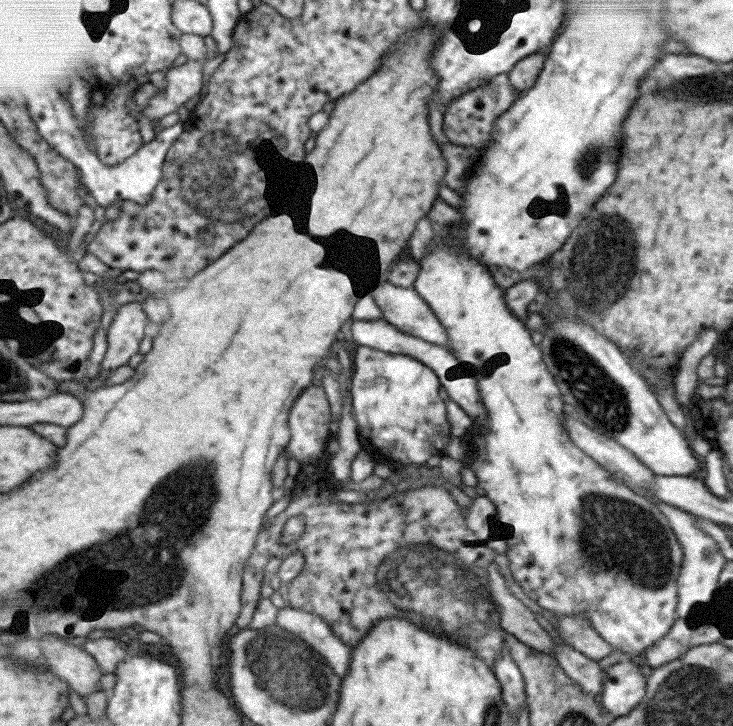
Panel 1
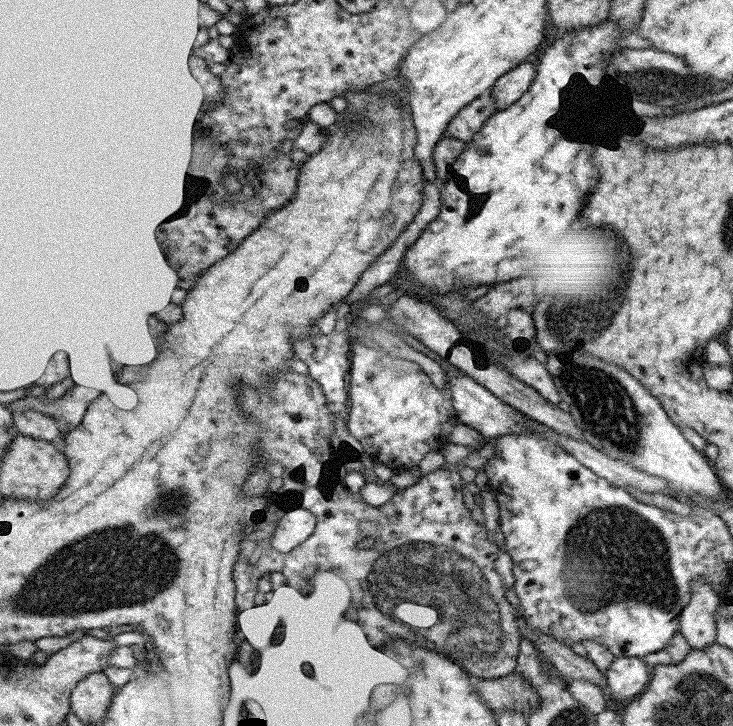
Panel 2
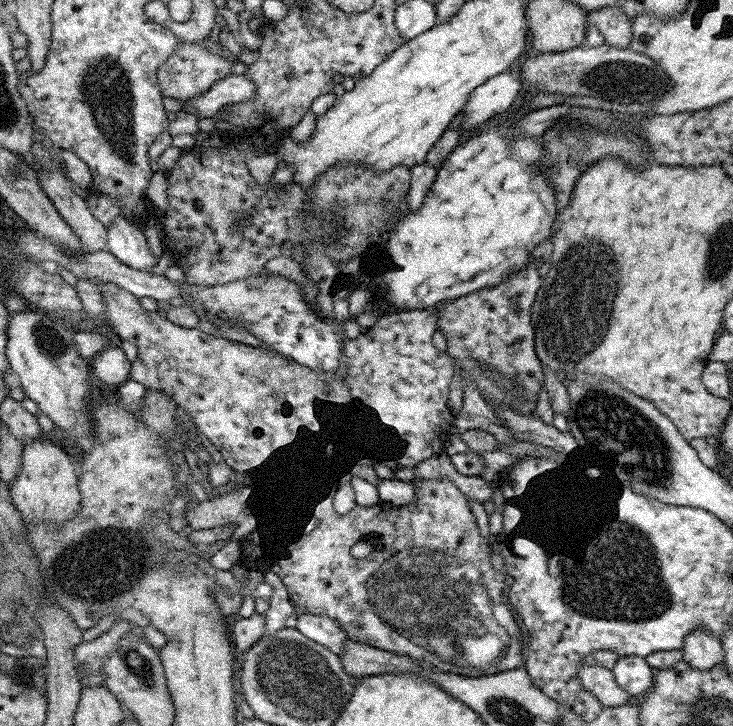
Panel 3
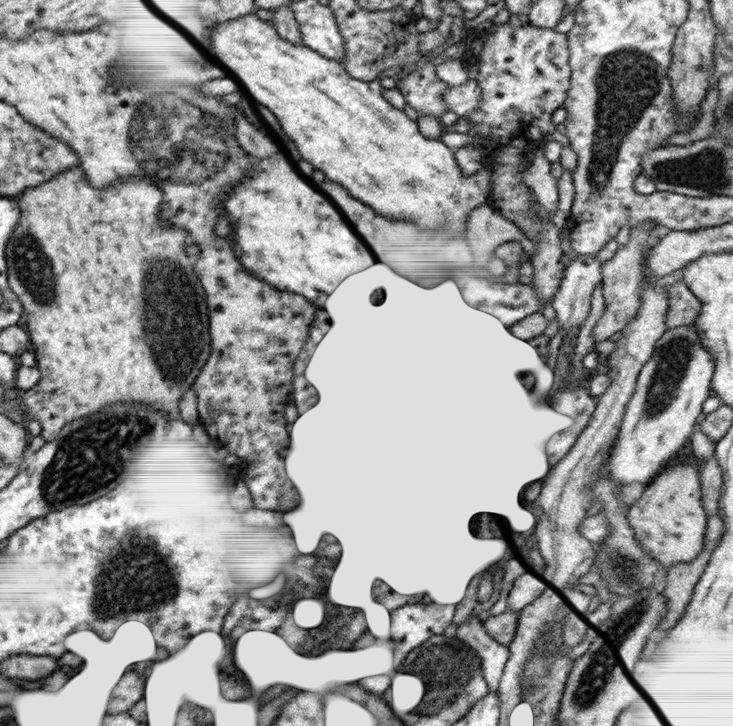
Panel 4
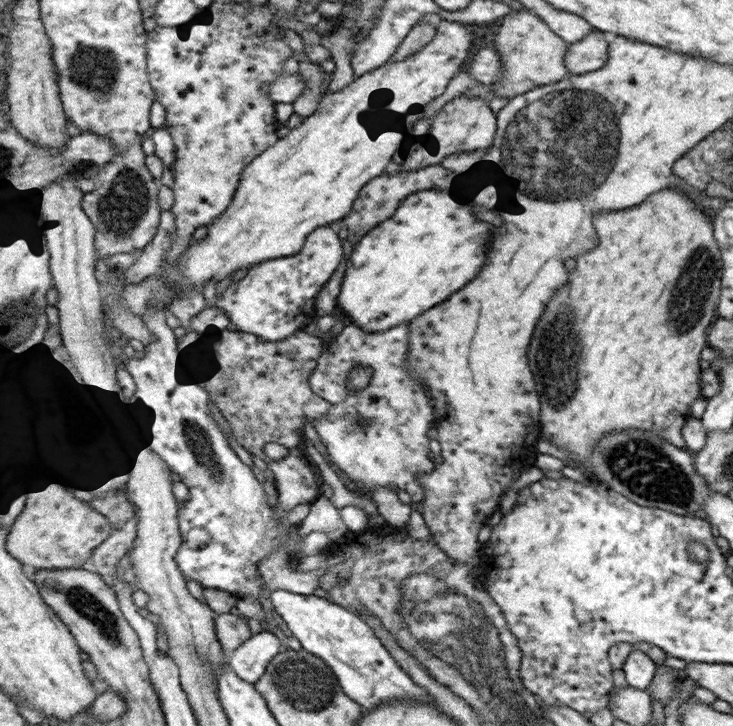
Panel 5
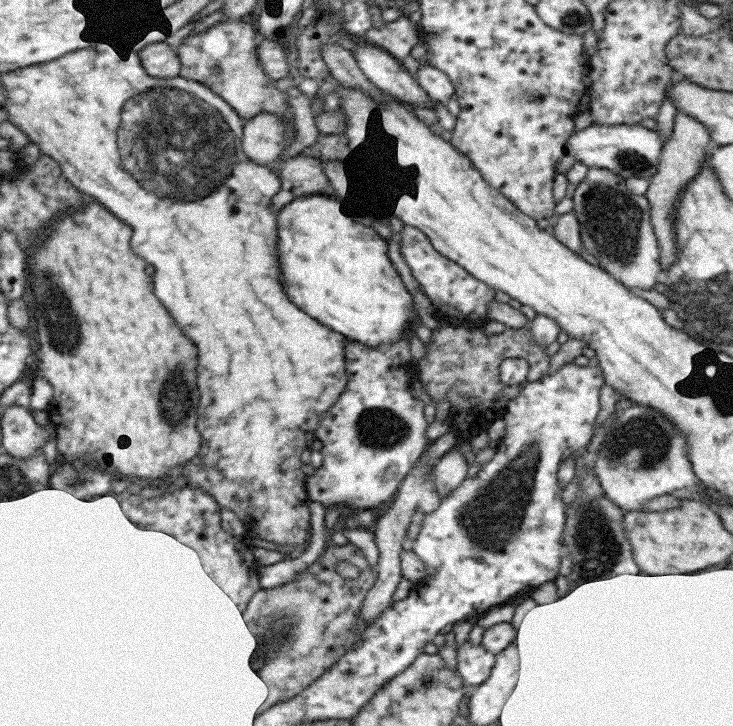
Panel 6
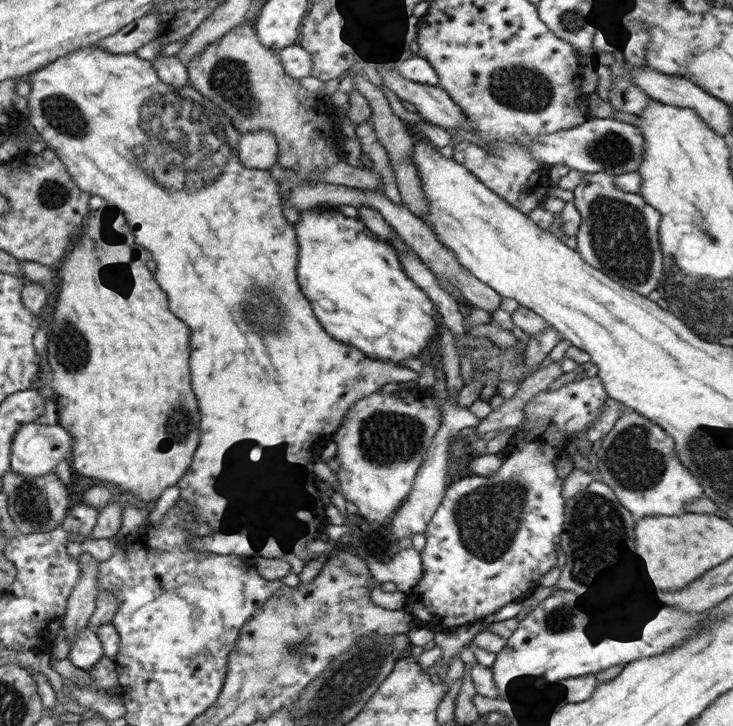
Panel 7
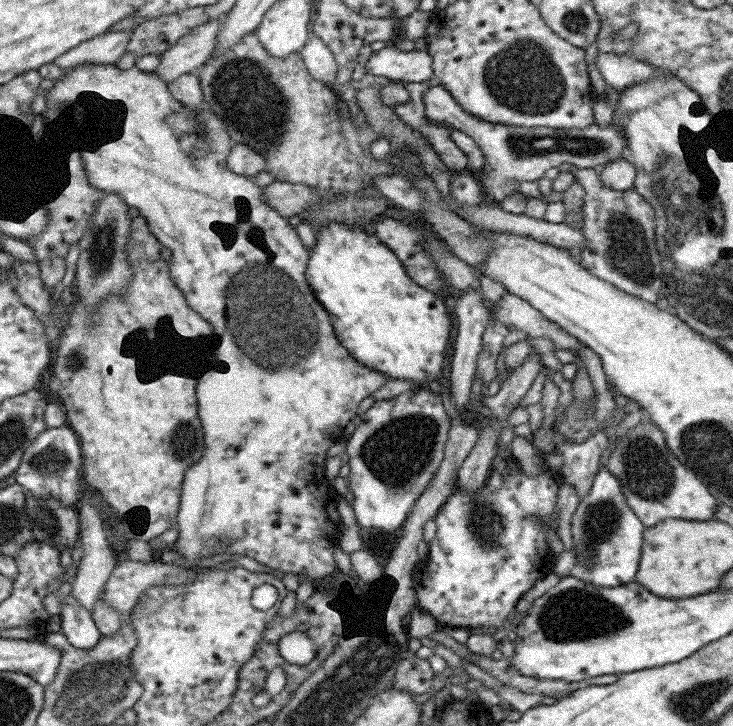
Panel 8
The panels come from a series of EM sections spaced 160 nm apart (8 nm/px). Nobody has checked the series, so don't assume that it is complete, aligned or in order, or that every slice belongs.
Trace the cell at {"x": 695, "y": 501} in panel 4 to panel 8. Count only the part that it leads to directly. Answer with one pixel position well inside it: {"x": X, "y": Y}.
{"x": 679, "y": 559}

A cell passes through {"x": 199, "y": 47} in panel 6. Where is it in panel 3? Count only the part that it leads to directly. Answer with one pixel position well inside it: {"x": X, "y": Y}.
{"x": 554, "y": 25}

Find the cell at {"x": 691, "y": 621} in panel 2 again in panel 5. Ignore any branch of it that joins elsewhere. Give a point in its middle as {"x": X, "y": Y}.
{"x": 730, "y": 683}

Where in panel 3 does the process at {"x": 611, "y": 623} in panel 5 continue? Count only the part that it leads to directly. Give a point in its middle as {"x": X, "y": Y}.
{"x": 594, "y": 567}

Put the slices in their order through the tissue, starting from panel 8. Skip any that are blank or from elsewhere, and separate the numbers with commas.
8, 7, 6, 5, 4, 3, 2, 1

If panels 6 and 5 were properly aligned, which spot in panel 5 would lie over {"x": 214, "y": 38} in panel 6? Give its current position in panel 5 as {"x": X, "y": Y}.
{"x": 518, "y": 38}

